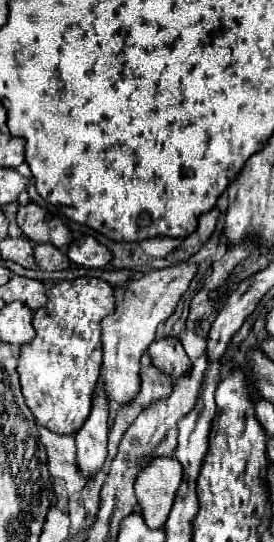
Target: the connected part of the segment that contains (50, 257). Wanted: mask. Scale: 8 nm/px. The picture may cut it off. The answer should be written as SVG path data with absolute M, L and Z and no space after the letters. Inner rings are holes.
M36 244L34 246L34 258L40 270L54 272L54 270L66 270L70 266L70 260L66 258L66 252L52 246L52 244Z

